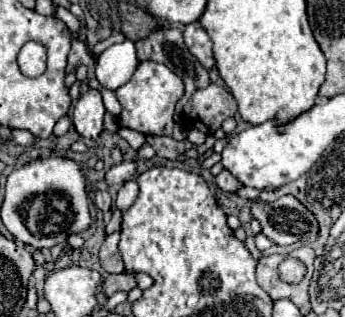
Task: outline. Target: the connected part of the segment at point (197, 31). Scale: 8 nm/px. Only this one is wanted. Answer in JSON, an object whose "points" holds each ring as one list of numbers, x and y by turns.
{"points":[[191,22,185,26,183,30,185,36,185,44,189,48,189,52,201,62,203,68,211,70,215,66,215,58,213,58,213,42,207,36,207,32,203,30,203,26,199,22]]}

